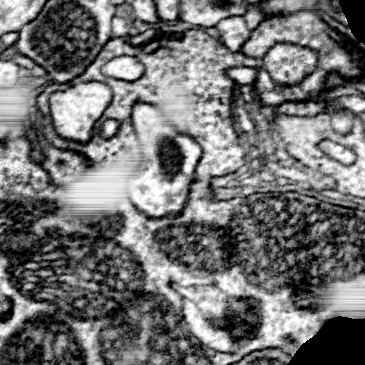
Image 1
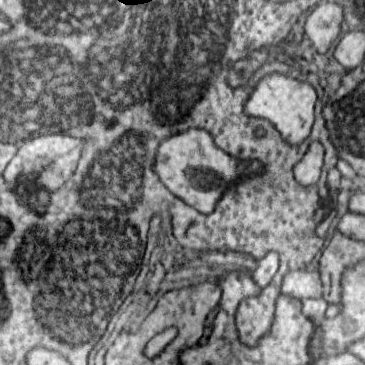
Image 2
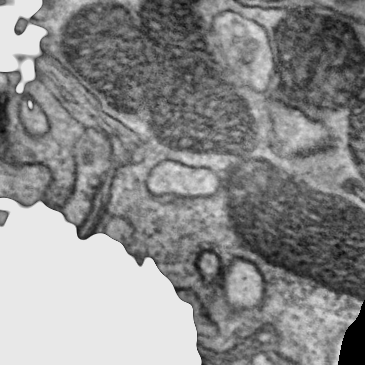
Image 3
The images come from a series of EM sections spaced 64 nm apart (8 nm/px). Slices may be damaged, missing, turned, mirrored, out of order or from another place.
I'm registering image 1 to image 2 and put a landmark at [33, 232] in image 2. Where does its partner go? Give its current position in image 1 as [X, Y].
[281, 305]

